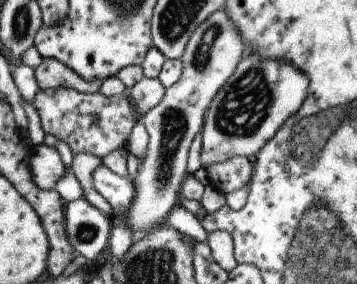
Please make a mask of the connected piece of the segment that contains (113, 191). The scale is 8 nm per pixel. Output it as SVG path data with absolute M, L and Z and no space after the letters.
M97 166L93 172L93 188L95 192L99 192L101 198L105 198L111 208L113 208L113 216L119 210L129 210L133 194L135 194L135 186L133 186L133 178L121 178L117 174L113 174L107 166Z

